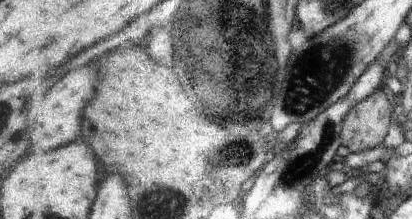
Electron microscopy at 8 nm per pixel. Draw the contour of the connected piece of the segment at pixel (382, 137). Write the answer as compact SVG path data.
M379 88L346 117L342 131L344 145L353 153L382 146L394 124L393 111L389 96Z

